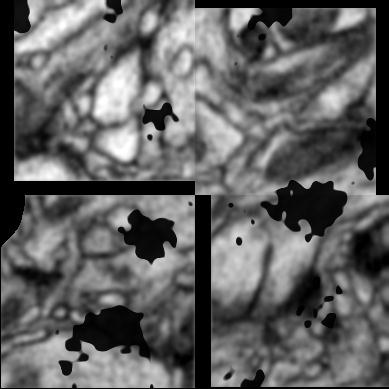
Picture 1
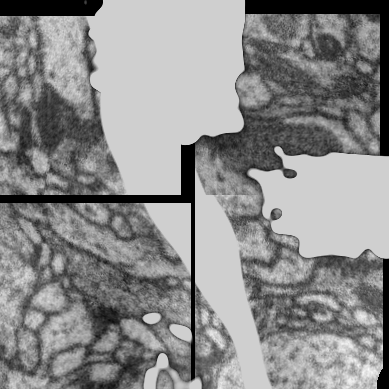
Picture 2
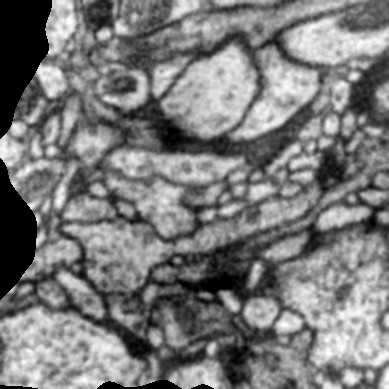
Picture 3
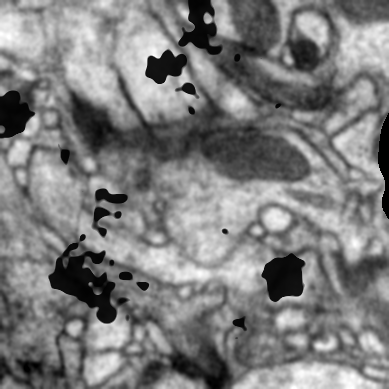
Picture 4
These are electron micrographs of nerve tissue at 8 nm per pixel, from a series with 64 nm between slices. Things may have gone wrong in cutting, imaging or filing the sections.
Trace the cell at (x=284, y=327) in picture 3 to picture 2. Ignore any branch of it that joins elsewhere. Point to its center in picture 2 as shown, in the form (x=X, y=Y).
(x=32, y=320)

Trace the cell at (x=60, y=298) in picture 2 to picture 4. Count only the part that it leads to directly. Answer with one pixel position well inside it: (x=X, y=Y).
(x=80, y=310)

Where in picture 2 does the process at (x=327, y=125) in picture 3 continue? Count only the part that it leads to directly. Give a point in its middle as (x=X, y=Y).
(x=8, y=141)

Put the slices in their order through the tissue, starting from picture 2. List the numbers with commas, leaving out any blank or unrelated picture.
2, 4, 1, 3

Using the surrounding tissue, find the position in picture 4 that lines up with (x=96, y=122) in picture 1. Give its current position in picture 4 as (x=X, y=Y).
(x=126, y=345)

